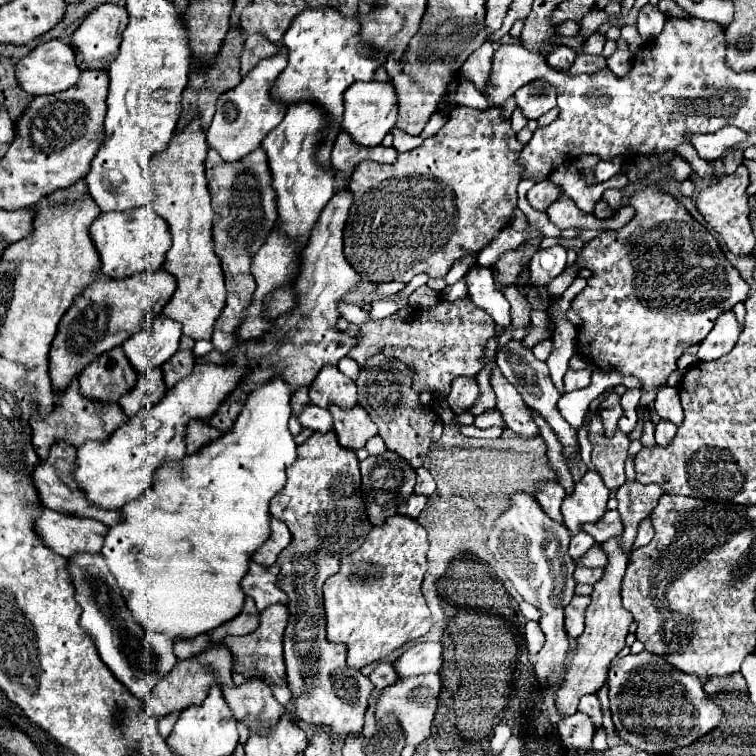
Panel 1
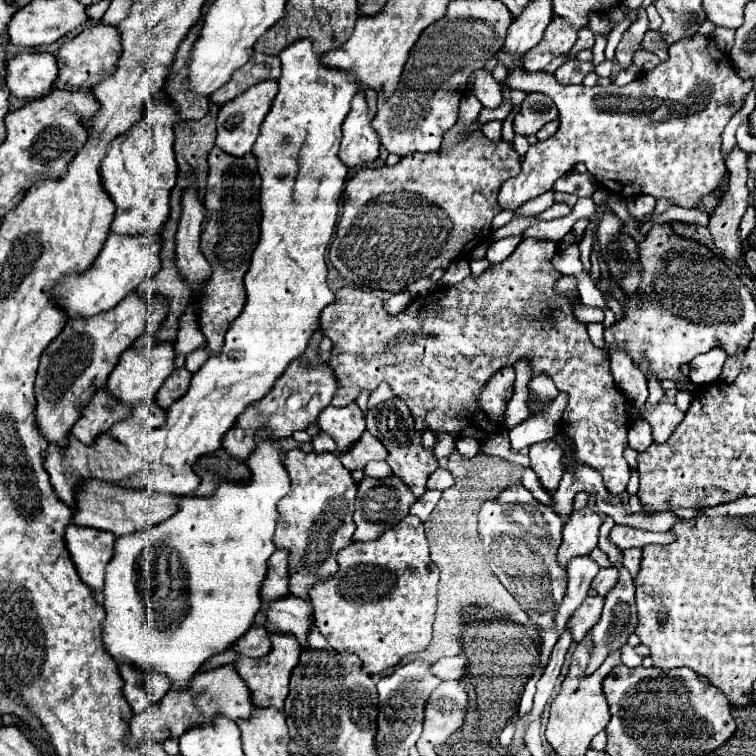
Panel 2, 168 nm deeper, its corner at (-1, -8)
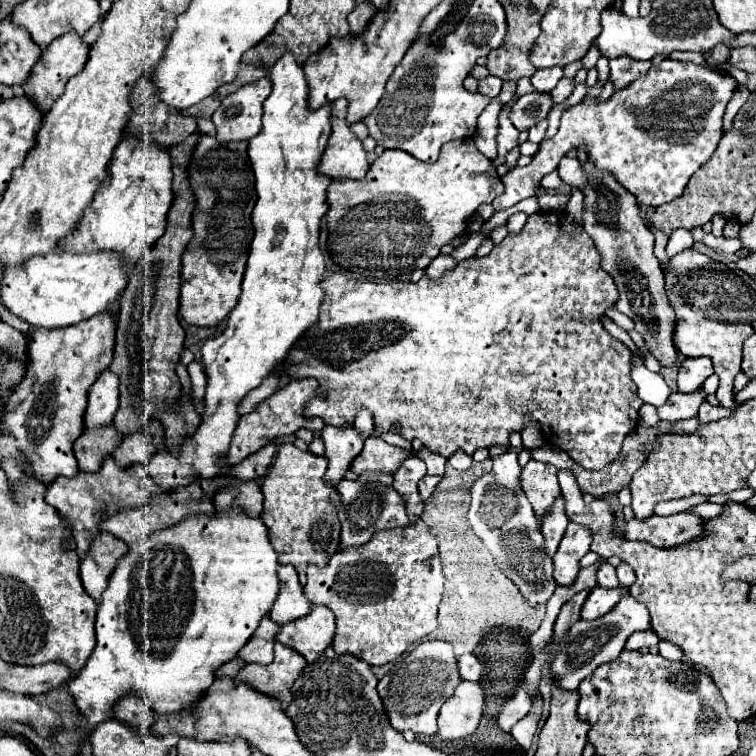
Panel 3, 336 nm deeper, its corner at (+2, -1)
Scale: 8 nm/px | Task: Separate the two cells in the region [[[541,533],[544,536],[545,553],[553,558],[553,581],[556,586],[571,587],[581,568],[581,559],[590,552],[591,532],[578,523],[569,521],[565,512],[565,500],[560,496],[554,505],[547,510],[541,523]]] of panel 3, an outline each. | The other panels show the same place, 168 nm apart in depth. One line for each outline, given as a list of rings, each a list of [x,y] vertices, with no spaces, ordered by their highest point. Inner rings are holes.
[[[560,496],[544,514],[540,525],[541,533],[544,536],[545,553],[550,558],[553,558],[554,554],[556,554],[559,542],[562,540],[568,524],[569,516],[566,516],[565,512],[565,500],[563,496]]]
[[[569,521],[553,557],[553,581],[556,586],[571,587],[581,568],[581,559],[590,552],[591,532]]]

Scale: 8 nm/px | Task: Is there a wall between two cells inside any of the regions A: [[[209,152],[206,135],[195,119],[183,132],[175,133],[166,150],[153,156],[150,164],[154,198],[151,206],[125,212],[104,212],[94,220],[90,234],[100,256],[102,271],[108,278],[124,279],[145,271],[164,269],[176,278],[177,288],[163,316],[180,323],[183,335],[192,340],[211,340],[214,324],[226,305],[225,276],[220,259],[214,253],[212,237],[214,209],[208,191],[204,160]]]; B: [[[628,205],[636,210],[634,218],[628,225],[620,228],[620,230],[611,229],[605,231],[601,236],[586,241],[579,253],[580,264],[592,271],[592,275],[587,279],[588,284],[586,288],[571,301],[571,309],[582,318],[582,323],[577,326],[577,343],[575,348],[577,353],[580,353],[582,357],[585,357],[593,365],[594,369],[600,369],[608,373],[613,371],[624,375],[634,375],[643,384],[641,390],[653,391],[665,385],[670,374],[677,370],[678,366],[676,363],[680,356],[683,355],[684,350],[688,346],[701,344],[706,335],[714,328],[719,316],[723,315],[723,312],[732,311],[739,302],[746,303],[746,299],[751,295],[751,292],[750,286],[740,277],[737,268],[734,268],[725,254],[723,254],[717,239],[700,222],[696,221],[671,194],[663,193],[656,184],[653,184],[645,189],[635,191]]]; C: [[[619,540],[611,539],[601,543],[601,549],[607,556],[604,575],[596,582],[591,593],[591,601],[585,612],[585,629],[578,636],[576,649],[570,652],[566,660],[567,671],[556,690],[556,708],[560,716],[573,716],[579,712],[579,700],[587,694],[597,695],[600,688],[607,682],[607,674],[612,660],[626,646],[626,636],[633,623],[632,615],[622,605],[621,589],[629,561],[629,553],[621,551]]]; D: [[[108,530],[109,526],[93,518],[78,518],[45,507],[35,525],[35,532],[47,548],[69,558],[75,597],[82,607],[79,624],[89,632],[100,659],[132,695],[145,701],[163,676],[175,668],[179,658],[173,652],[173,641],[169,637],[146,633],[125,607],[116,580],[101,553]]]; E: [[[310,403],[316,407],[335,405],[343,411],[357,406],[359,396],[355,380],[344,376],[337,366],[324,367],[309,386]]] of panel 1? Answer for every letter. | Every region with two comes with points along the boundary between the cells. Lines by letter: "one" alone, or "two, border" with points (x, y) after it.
A: two, border (150, 207), (163, 219), (171, 236), (171, 245), (165, 254), (163, 268)
B: one
C: one
D: two, border (100, 553), (77, 554), (69, 559)
E: one

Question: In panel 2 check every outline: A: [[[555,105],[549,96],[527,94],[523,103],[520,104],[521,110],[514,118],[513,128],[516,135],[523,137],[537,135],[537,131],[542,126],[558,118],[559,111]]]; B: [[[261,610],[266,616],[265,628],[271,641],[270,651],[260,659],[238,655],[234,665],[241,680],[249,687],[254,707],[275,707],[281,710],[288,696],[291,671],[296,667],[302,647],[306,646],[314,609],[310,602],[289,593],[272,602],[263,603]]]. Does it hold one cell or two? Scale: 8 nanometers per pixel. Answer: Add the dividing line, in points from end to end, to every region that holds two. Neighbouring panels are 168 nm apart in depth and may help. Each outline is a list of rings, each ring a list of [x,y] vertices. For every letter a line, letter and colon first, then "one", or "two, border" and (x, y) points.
A: one
B: two, border (268, 633), (273, 631), (288, 632), (296, 638), (297, 643), (301, 647)

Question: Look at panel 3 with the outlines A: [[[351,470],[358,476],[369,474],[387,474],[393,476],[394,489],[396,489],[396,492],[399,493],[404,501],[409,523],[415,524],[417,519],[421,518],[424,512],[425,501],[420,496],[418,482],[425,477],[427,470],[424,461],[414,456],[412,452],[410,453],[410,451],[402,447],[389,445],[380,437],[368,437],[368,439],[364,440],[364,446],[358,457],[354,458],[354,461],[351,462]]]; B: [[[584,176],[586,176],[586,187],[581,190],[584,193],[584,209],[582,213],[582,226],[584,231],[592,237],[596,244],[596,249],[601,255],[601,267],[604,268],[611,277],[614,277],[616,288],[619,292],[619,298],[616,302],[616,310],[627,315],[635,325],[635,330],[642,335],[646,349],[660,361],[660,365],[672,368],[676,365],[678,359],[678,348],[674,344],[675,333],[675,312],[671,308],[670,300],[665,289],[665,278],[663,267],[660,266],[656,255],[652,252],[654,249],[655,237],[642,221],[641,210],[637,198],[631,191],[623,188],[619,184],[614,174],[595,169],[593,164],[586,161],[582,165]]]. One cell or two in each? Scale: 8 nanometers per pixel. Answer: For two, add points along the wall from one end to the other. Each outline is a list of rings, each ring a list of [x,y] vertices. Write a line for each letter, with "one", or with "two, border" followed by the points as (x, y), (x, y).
A: two, border (413, 455), (408, 456), (401, 463), (393, 473), (393, 476)
B: one

